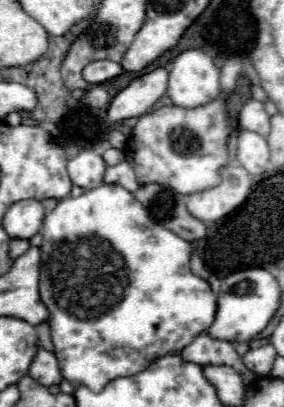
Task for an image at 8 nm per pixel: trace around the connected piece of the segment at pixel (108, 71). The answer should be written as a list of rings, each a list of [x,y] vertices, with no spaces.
[[[91,61],[85,69],[83,69],[83,77],[87,83],[91,85],[97,85],[97,83],[105,83],[105,81],[111,81],[115,77],[119,77],[123,73],[123,67],[115,61]]]

